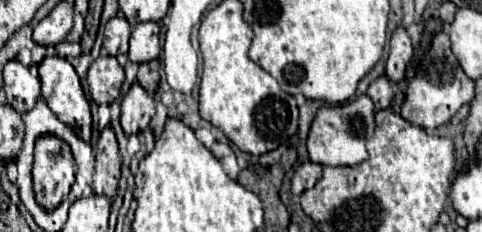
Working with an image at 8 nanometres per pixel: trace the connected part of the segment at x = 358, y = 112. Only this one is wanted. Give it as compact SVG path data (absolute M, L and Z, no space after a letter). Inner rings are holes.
M359 95L355 101L333 105L333 107L321 107L315 113L315 119L309 129L307 137L307 151L309 159L319 165L357 165L365 161L367 157L367 141L373 137L375 131L375 111L373 101L369 95Z

